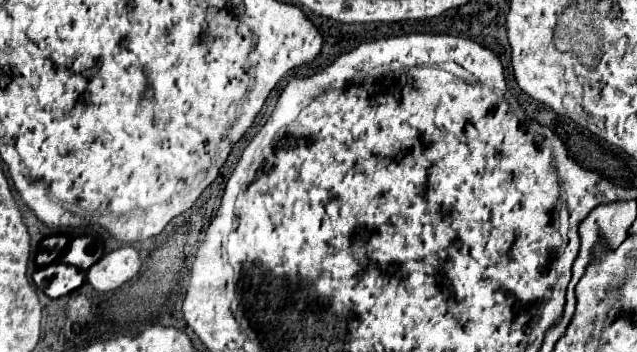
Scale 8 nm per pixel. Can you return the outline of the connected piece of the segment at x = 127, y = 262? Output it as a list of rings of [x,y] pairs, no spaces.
[[[123,246],[105,254],[97,264],[93,264],[87,270],[87,282],[97,292],[109,292],[137,276],[139,268],[141,260],[137,250],[131,246]]]

